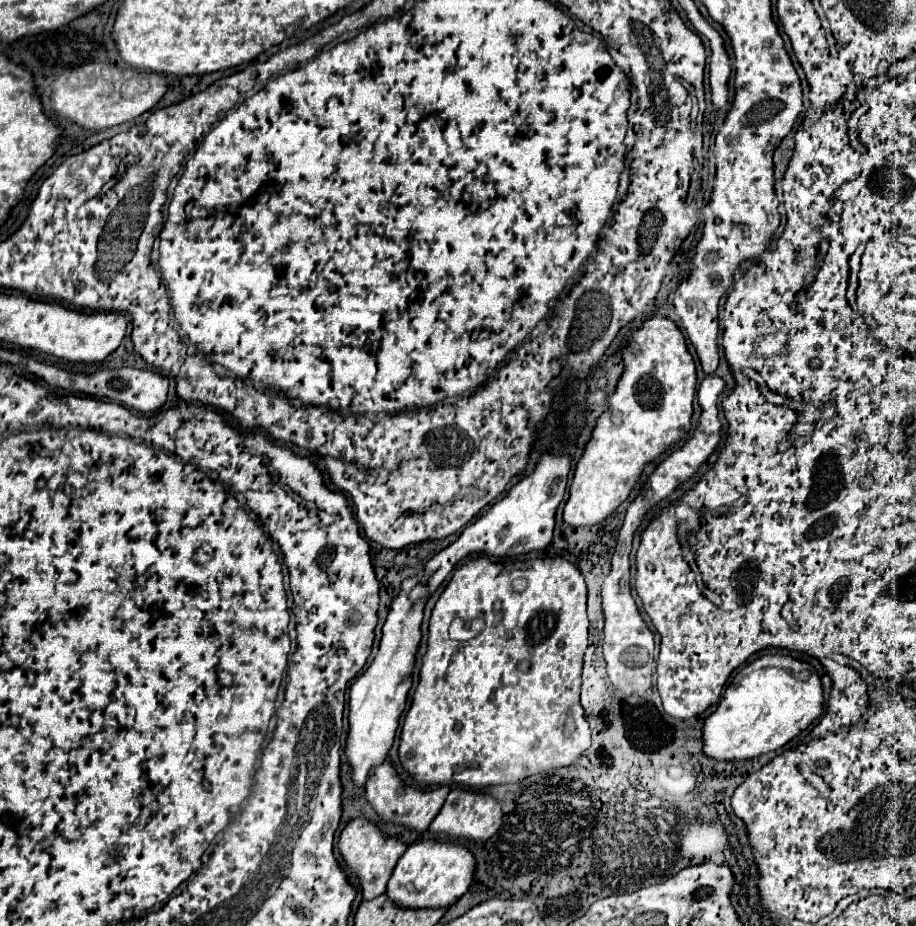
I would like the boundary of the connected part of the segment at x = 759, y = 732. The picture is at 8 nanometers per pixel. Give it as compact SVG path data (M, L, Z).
M762 654L736 674L718 708L704 722L704 752L718 760L744 760L778 750L806 730L820 716L822 706L822 680L808 662L784 654Z

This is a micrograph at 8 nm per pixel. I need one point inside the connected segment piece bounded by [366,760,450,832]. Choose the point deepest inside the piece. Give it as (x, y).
(415, 809)

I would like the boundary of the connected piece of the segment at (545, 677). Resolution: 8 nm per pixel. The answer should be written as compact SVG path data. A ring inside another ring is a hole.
M488 558L470 560L464 566L460 566L444 592L440 594L430 626L428 626L428 648L422 656L422 668L420 668L420 680L416 686L416 692L412 696L412 706L406 712L404 724L402 724L402 736L400 736L400 748L398 756L404 762L408 774L424 784L424 786L440 786L440 784L458 784L464 788L486 788L486 786L498 786L498 784L512 784L518 780L524 780L526 776L532 776L534 772L546 772L554 768L562 768L578 760L586 748L590 748L590 728L584 718L584 710L580 706L580 674L582 674L582 658L584 650L588 646L588 612L586 612L586 584L580 570L562 560L562 558L546 558L546 560L528 560L528 562L492 562ZM476 616L482 616L486 620L486 628L468 642L456 642L448 638L448 626L454 618L466 620L470 624Z

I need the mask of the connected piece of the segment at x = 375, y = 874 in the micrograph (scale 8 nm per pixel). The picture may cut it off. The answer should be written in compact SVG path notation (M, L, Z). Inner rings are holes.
M356 818L352 820L342 832L340 832L340 840L338 840L338 850L346 862L346 866L358 876L360 880L360 888L362 888L362 902L368 902L376 896L380 896L386 888L386 882L396 866L396 862L400 860L400 856L406 850L406 844L402 844L396 838L384 838L380 834L380 830L370 824L364 818Z

